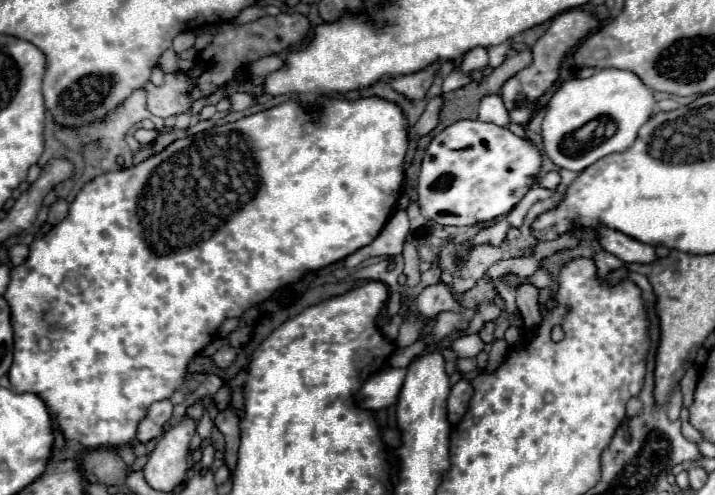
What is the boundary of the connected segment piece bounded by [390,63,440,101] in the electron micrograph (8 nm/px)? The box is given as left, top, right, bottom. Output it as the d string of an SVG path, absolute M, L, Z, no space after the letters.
M434 63L434 65L430 65L428 69L424 69L420 73L392 79L390 85L392 85L394 91L402 93L408 101L420 101L420 99L426 97L426 91L430 89L430 85L434 81L434 71L438 69L438 65L440 63Z

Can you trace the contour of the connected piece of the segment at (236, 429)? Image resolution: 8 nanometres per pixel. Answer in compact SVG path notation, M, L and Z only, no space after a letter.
M234 407L220 411L216 415L214 423L226 437L226 465L230 467L230 471L234 471L236 455L238 455L238 447L240 447L240 419L238 419Z

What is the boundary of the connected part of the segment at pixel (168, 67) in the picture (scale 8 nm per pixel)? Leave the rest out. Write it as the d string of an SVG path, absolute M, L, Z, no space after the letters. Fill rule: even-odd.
M168 49L162 57L160 57L160 69L166 73L166 71L174 71L176 69L176 61L178 61L178 55L172 51L172 49ZM164 65L164 67L162 67Z

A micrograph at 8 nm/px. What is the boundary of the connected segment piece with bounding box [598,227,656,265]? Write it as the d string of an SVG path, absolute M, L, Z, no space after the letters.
M602 227L602 229L598 229L598 241L608 253L616 255L624 263L648 265L648 263L656 261L656 251L652 245L640 243L640 241L636 241L624 233Z

